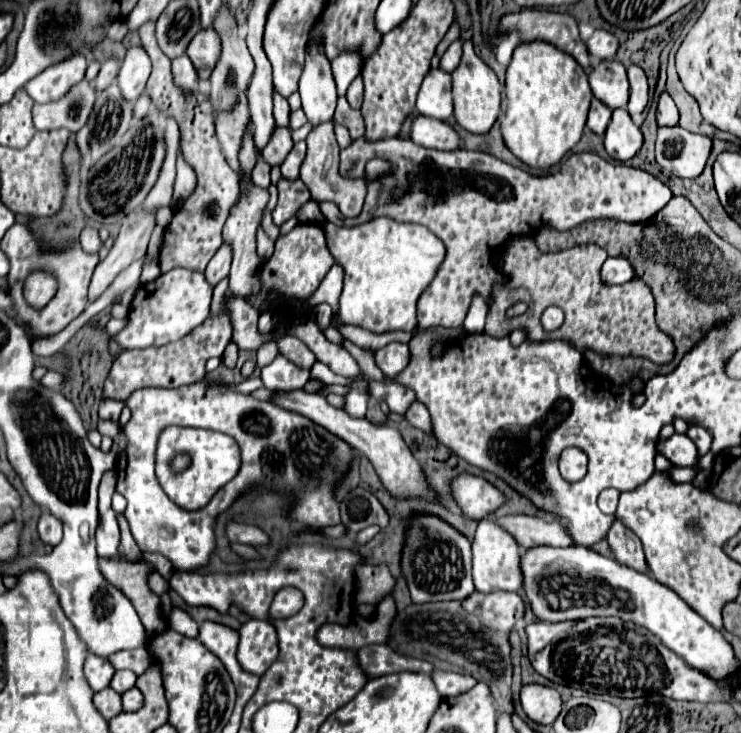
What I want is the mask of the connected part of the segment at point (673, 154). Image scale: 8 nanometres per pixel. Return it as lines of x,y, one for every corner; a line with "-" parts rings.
662,126
656,132
656,162
678,178
696,178
708,160
712,140
680,126

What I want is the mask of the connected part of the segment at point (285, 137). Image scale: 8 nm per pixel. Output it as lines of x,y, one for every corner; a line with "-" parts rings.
278,128
278,130
274,130
274,138
270,138
266,150
262,150
262,160
268,162
270,166
280,166
286,160
292,146
294,146
294,142
290,138
290,130

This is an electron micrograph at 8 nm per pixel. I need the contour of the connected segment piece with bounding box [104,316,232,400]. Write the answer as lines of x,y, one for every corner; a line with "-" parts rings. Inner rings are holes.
228,316
208,318
202,326
194,328
186,338
172,342
162,348
146,348
146,350
126,350
116,360
104,384
104,398
126,400
134,390
146,386
162,386
162,388
178,388
186,384
196,384
206,376
206,360
212,356
222,356
226,344
230,342
232,328

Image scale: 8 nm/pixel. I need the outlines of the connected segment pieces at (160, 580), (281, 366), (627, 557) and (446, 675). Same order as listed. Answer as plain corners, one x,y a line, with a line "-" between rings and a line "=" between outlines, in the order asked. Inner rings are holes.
150,574
148,584
150,584
150,588
152,588
156,594
166,594
166,592
170,590
170,588
168,588
168,580
166,580
162,574
=
278,354
274,362
262,368
262,382
270,390
296,390
308,382
308,372
=
618,520
612,524
606,540
608,540
608,546
610,546
610,550
614,554
614,560
618,564
624,564
628,568
634,568
634,570
638,570
642,574
648,574
650,572
648,570
648,564
644,560
642,544
=
434,672
432,680
440,692
442,698
458,696
462,692
468,692
472,688
472,676
466,674
456,674
456,672

